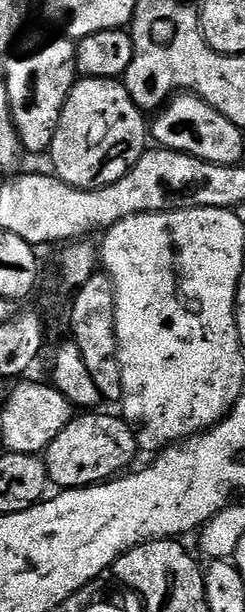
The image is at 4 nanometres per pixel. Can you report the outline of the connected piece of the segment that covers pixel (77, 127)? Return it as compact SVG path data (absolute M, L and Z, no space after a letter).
M82 77L68 93L48 158L54 166L53 174L68 185L87 191L120 181L147 150L148 119L132 101L125 82Z

